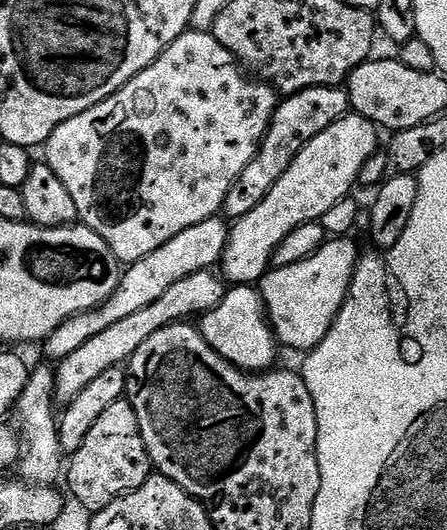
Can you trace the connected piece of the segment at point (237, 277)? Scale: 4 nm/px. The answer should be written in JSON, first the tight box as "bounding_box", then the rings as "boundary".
{"bounding_box":[220,114,379,286],"boundary":[[[347,114],[327,126],[323,134],[315,134],[315,138],[299,150],[295,162],[287,166],[287,174],[271,186],[271,194],[267,194],[251,214],[232,221],[225,252],[221,255],[220,275],[233,286],[256,285],[270,271],[279,242],[283,242],[291,230],[320,222],[335,202],[346,199],[352,193],[349,191],[358,187],[363,164],[379,152],[377,135],[377,125],[356,114]]]}

